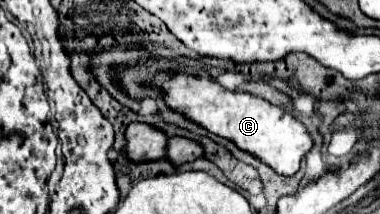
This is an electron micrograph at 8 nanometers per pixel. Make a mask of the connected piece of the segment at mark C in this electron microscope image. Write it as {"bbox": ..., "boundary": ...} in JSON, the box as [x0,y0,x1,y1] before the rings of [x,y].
{"bbox":[155,73,311,175],"boundary":[[[159,73],[155,85],[161,87],[167,105],[179,113],[185,113],[191,121],[203,125],[215,135],[231,139],[239,149],[245,149],[273,167],[279,175],[293,175],[299,171],[303,155],[311,149],[311,137],[289,111],[275,107],[261,97],[249,93],[227,91],[211,79],[201,79],[193,75],[171,75]]]}

